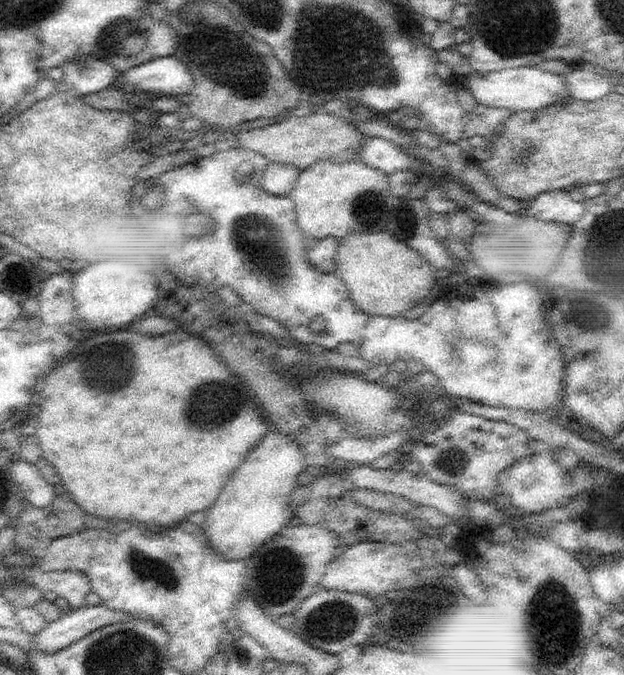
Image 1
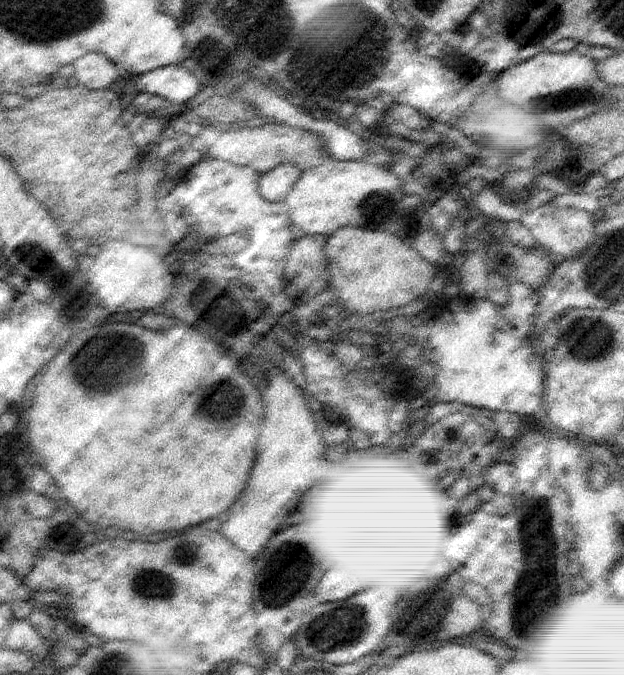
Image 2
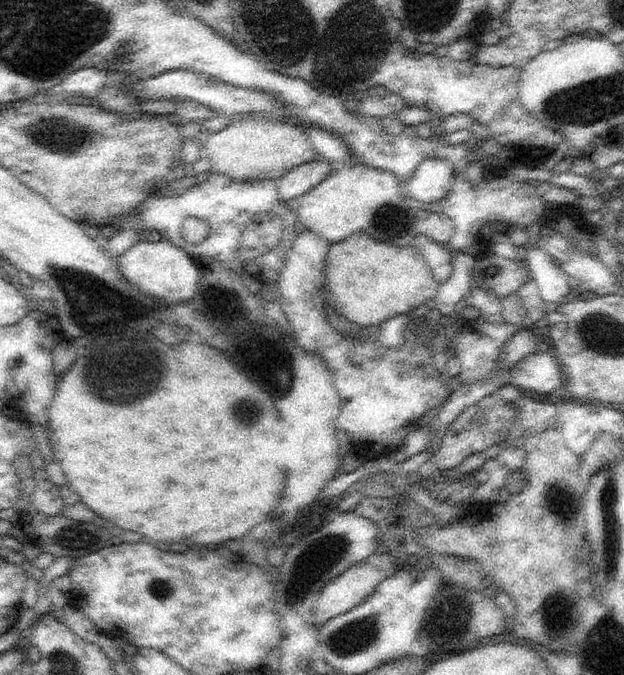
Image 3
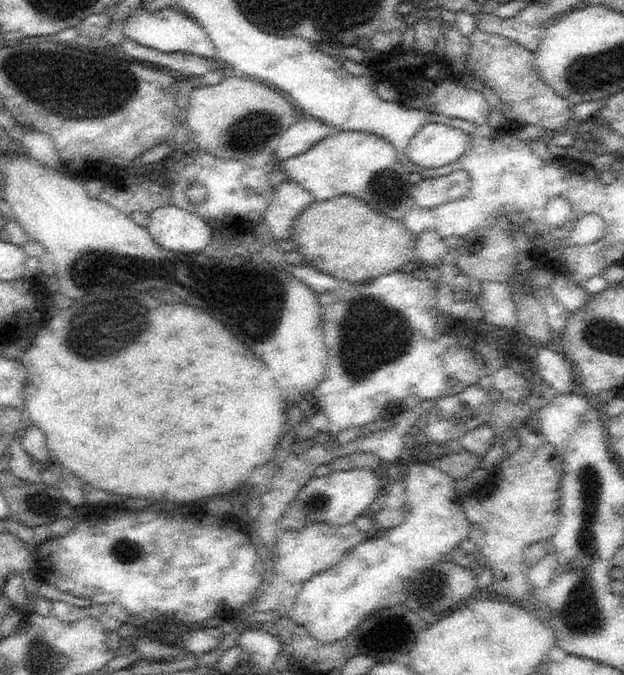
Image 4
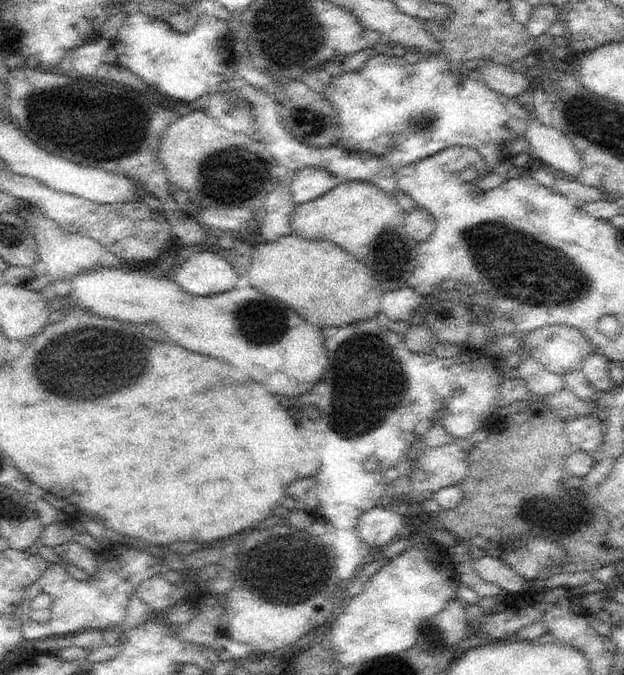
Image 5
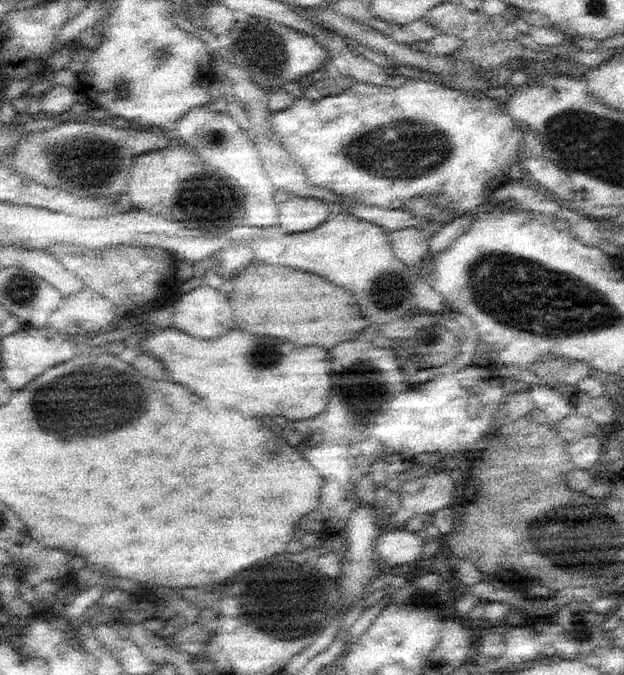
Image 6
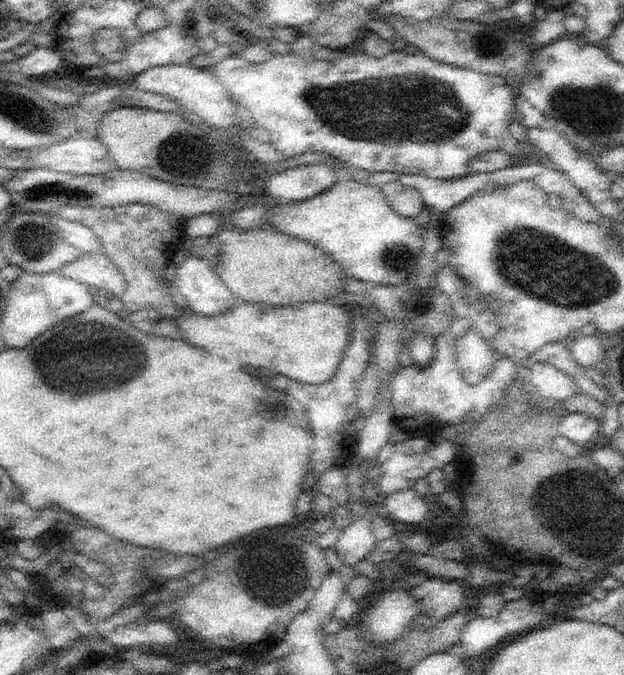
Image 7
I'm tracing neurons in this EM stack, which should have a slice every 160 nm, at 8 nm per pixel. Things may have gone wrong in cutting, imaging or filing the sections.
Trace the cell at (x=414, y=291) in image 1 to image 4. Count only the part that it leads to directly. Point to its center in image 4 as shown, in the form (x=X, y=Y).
(x=343, y=236)

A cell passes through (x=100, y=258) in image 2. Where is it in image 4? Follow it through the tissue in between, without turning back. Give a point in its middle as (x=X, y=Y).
(x=176, y=230)

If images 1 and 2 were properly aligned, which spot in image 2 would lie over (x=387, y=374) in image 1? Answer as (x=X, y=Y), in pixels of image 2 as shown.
(x=378, y=366)

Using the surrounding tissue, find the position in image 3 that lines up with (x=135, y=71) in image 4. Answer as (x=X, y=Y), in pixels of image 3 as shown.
(x=126, y=117)

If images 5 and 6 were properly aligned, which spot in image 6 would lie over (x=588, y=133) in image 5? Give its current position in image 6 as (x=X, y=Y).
(x=578, y=150)

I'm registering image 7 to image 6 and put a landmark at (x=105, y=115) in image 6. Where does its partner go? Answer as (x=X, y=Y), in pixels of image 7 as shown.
(x=94, y=79)

